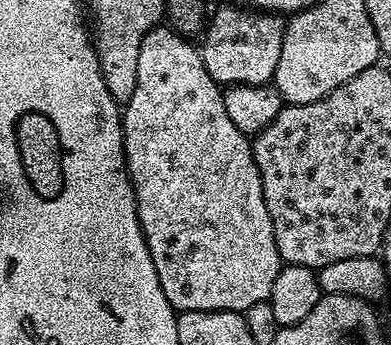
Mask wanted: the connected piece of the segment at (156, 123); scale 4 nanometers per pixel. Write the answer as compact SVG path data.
M166 24L153 26L144 36L140 44L140 60L136 60L136 92L132 92L132 100L124 103L122 116L122 139L124 140L124 156L126 157L126 173L134 189L134 199L138 209L138 219L142 235L146 241L148 252L152 256L152 264L156 264L156 276L160 276L160 288L164 288L164 296L174 305L175 311L184 310L236 310L245 312L252 304L260 304L269 299L272 284L276 284L276 276L284 265L276 248L276 236L272 228L272 216L268 216L268 204L264 204L264 188L260 184L260 172L256 168L254 148L251 139L232 124L228 112L224 109L222 99L223 87L208 76L208 68L204 68L201 49L194 46L189 37Z

